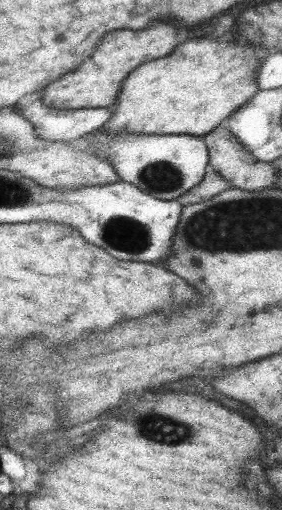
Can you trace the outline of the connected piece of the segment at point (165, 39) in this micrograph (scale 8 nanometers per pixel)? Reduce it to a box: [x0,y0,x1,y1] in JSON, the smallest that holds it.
[40,25,178,110]

